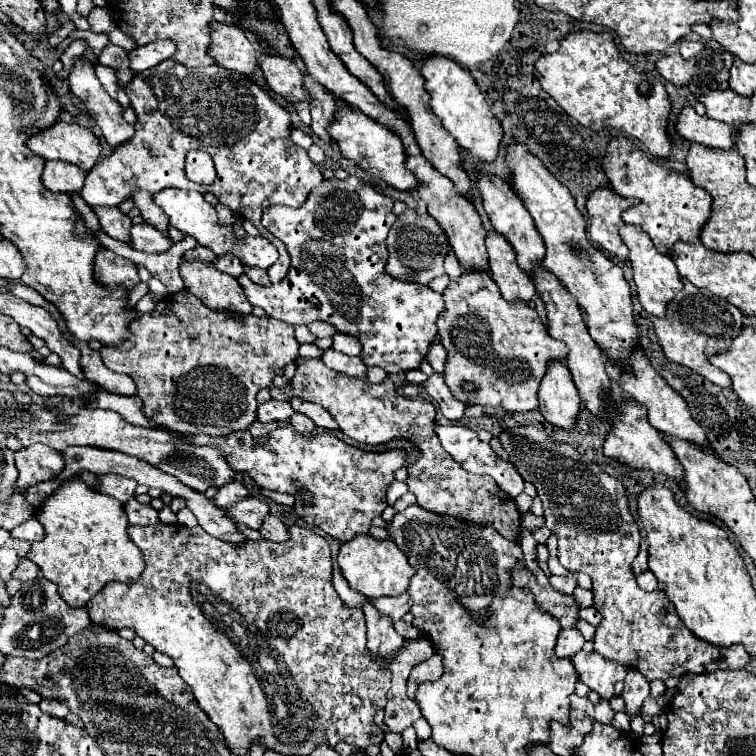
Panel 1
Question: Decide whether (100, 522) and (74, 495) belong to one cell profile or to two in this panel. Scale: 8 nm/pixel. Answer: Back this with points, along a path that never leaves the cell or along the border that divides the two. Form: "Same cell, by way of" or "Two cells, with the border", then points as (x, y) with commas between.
Same cell, by way of (93, 505)

